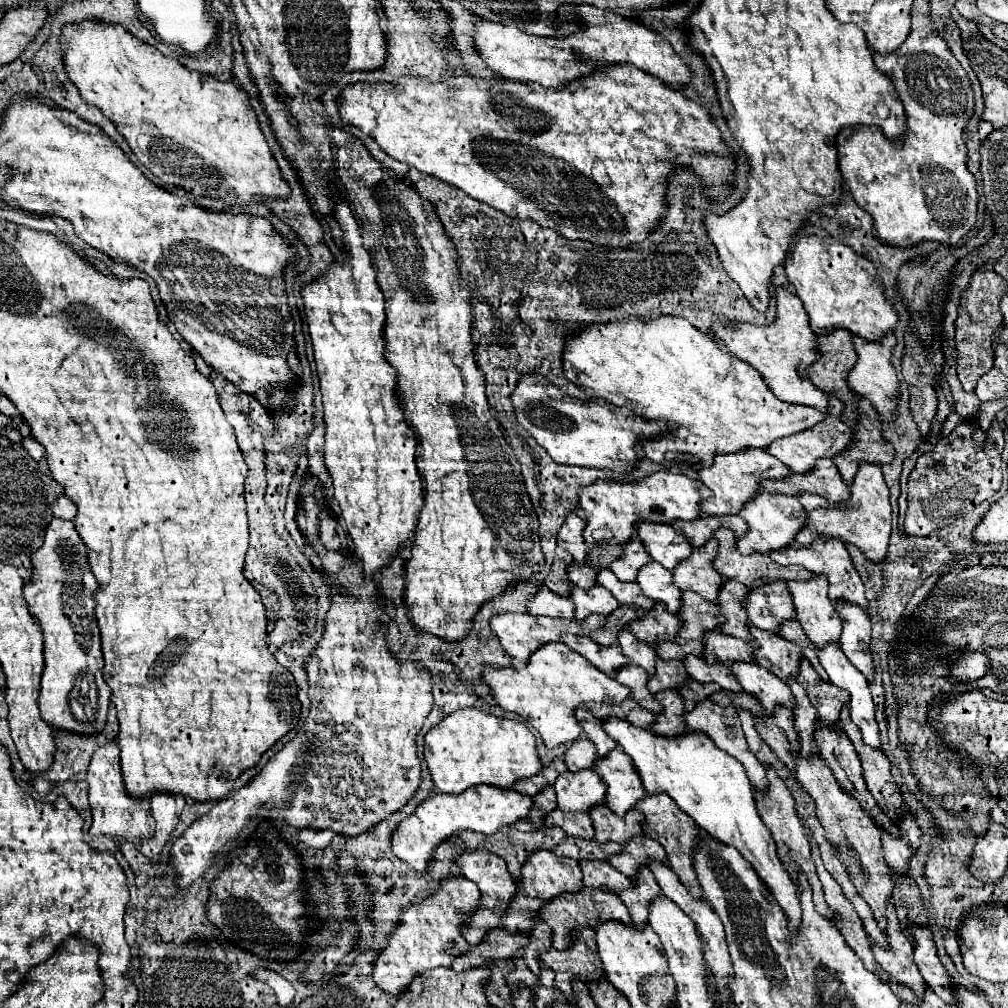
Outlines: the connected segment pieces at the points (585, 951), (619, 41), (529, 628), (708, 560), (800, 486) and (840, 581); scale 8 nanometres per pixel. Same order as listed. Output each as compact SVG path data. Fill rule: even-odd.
M576 929L574 943L566 951L550 949L548 953L542 953L542 963L556 973L554 985L570 1003L574 1003L572 977L580 979L582 983L600 981L606 977L596 949L594 929Z
M580 5L580 9L564 9L564 17L568 17L568 11L576 13L576 17L584 17L588 25L560 41L552 37L528 35L520 29L504 27L500 23L484 19L476 21L476 47L480 51L480 57L502 79L512 79L520 83L540 83L542 87L552 89L562 89L570 81L582 79L592 71L620 63L630 63L650 75L656 75L670 87L688 85L692 81L692 71L678 57L672 45L638 19L608 13L602 9L588 9L588 5Z
M504 613L504 615L496 615L492 617L492 631L498 635L504 651L516 659L520 665L526 665L530 655L540 649L542 645L546 643L556 643L556 641L562 641L562 633L574 633L574 635L590 635L592 631L596 629L602 629L606 623L606 617L588 617L588 621L556 621L552 617L536 617L536 615L530 615L530 613Z
M712 539L704 549L694 549L692 559L684 561L684 565L678 565L672 575L674 583L682 591L694 591L702 595L710 603L718 603L718 591L724 585L724 575L714 571L712 563L718 555L718 541Z
M816 461L816 469L806 475L792 475L788 481L764 481L764 491L780 495L814 493L830 503L844 503L850 497L850 487L842 481L834 461Z
M820 539L820 541L816 541L816 545L802 547L802 549L794 549L794 547L780 549L780 553L770 553L770 557L772 557L772 561L776 561L780 565L802 565L804 569L808 569L814 575L824 575L828 579L828 583L830 583L828 597L834 603L844 601L844 603L852 603L852 605L858 605L862 609L868 609L868 601L864 597L864 585L860 581L858 571L852 565L848 549L844 547L844 543L840 539L832 539L832 541Z

